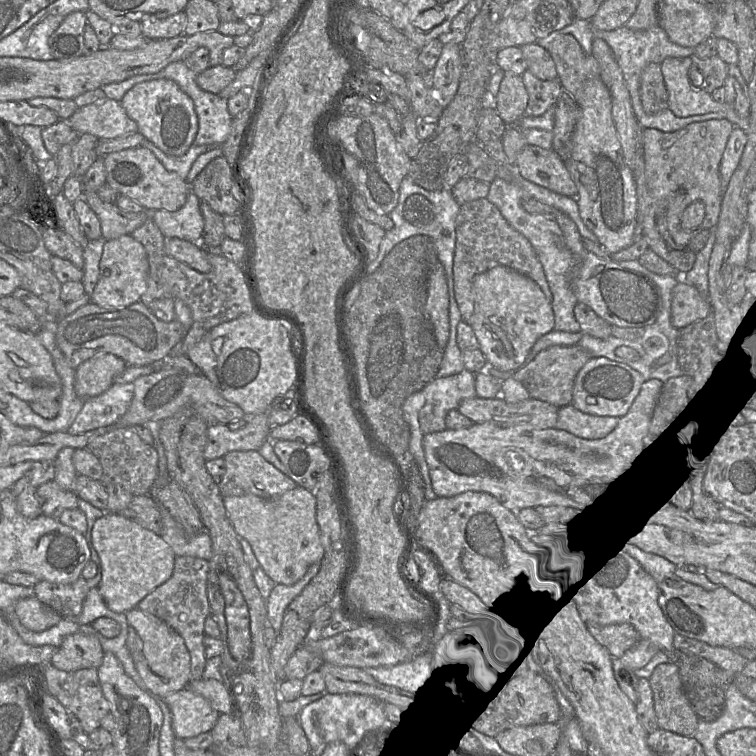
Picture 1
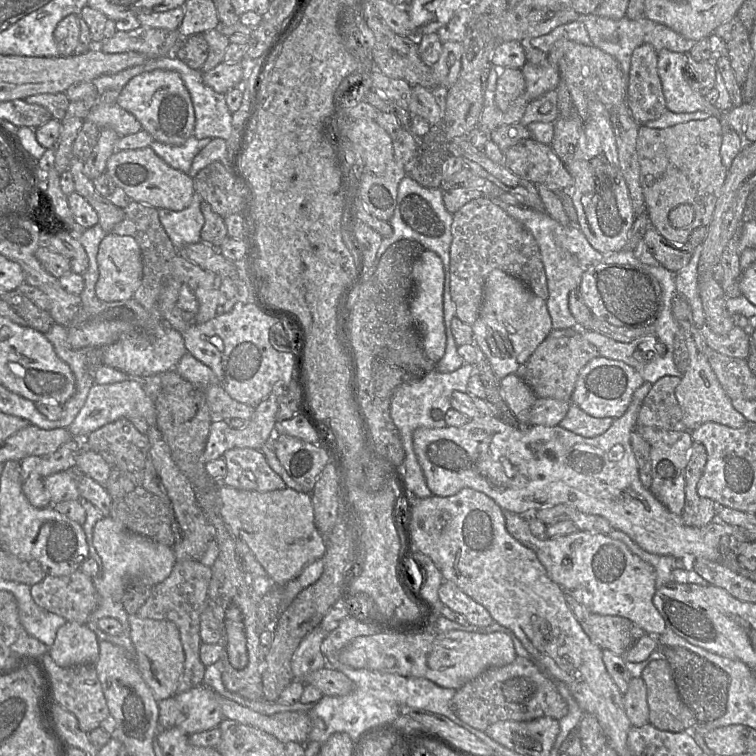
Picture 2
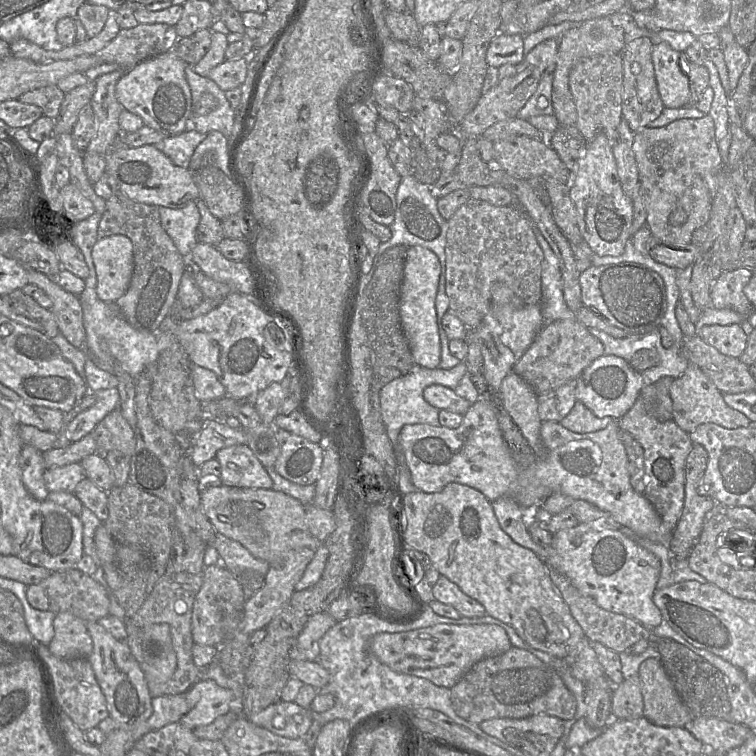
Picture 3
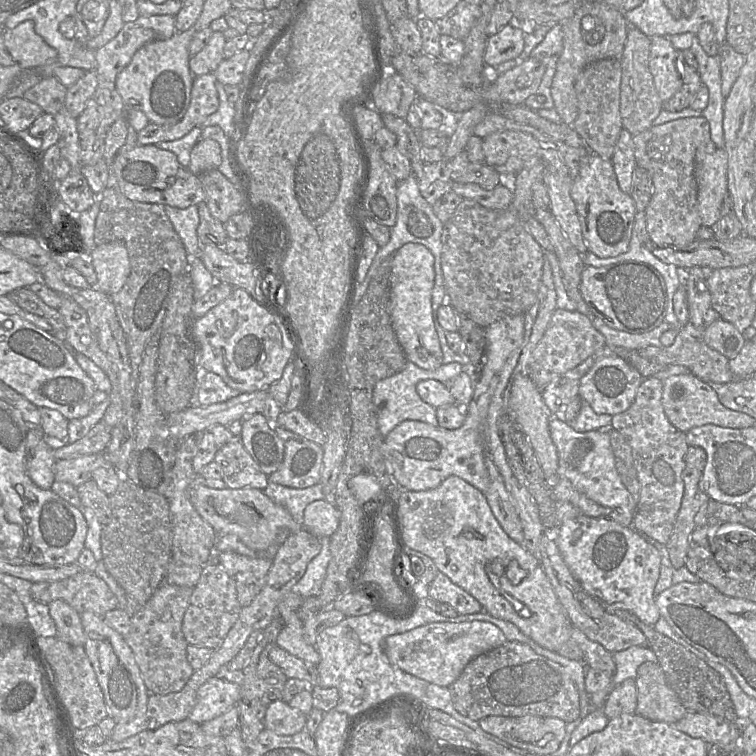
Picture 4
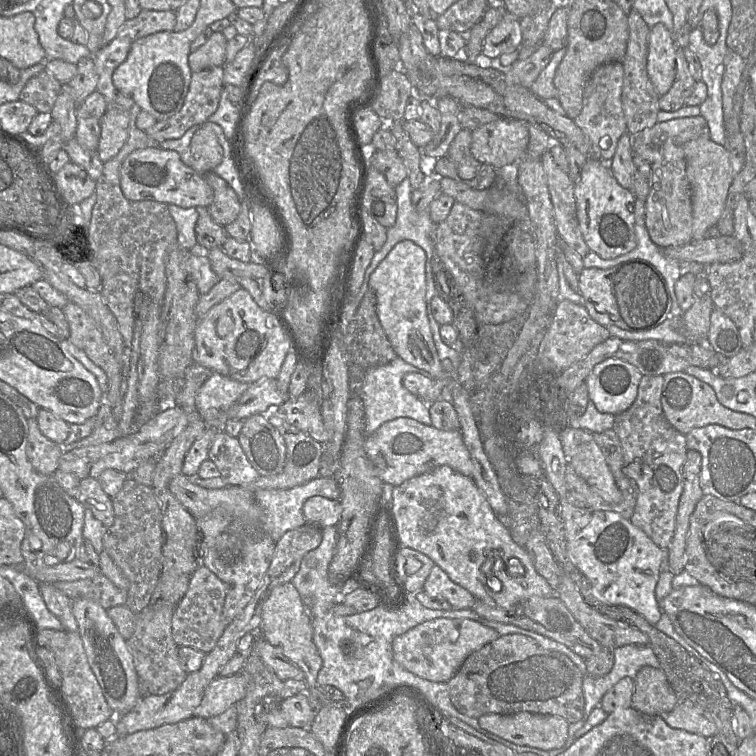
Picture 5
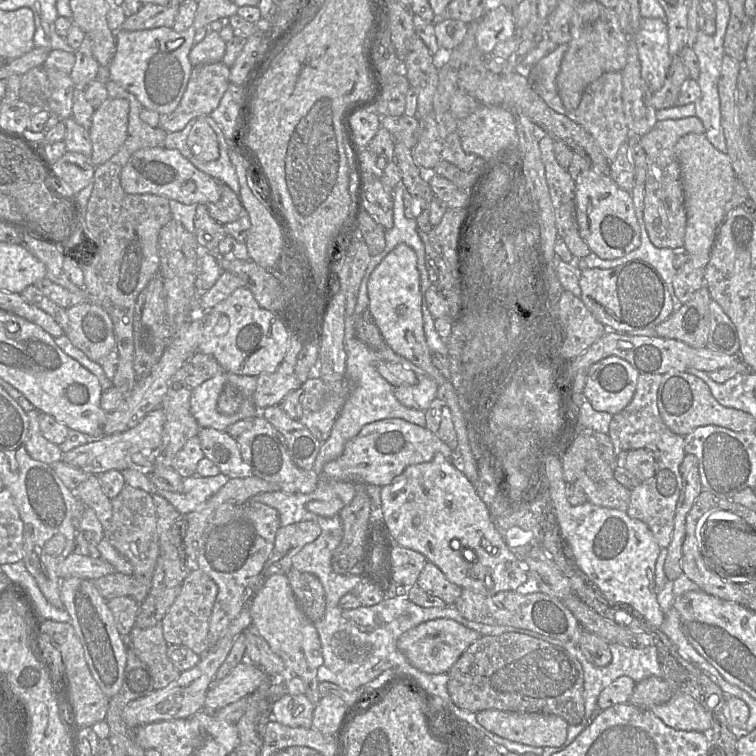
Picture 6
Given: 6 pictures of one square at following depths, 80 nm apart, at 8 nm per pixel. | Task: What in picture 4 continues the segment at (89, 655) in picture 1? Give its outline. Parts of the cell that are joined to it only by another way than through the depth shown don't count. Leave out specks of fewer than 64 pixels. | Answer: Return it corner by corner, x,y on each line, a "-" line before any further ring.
62,600
49,603
48,608
56,625
56,637
71,645
84,646
86,636
80,614

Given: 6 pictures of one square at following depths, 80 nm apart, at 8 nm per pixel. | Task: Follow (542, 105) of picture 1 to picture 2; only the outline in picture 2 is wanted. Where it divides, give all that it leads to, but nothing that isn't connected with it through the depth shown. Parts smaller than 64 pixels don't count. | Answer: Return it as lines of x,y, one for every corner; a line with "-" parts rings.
526,62
521,71
525,80
528,103
558,87
560,73
557,65
548,62
546,65
536,66

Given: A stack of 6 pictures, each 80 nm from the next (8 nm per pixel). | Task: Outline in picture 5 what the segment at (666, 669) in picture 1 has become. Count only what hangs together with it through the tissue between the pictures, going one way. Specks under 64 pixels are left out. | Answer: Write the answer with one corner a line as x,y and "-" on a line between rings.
642,667
634,678
631,707
648,715
670,712
679,703
661,668

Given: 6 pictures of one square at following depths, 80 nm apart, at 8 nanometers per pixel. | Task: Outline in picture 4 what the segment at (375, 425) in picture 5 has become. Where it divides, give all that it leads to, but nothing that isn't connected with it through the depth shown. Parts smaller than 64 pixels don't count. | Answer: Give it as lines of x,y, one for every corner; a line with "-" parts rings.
407,361
403,369
385,379
378,381
373,390
373,403
376,408
377,424
379,431
383,437
387,436
397,425
405,420
421,421
432,426
438,426
438,420
436,416
436,408
424,402
416,391
416,385
423,380
434,379
440,381
446,385
449,389
451,382
463,372
463,366
460,363
452,362
448,364
442,364
435,370
425,370
414,363

